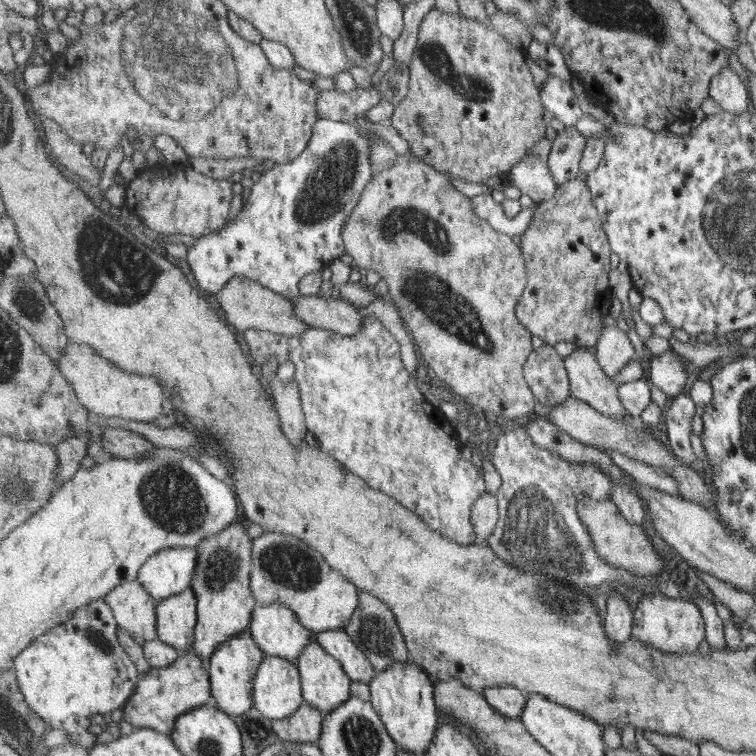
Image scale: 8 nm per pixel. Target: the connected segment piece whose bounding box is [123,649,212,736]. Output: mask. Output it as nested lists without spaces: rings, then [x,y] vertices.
[[[189,649],[184,653],[181,652],[179,659],[172,665],[151,668],[148,673],[140,677],[136,690],[123,707],[123,719],[131,724],[134,729],[150,728],[171,736],[177,724],[177,720],[181,715],[210,704],[211,702],[212,686],[210,669],[205,667],[204,660],[195,653],[195,650]]]

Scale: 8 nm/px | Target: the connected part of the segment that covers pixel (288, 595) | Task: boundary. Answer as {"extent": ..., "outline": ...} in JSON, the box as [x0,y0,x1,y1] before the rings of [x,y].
{"extent":[251,531,361,634],"outline":[[[266,531],[253,539],[251,590],[257,599],[257,608],[258,606],[268,606],[273,601],[283,602],[297,612],[299,621],[314,634],[345,628],[360,608],[359,594],[361,590],[355,583],[333,569],[321,551],[315,550],[306,541],[295,535],[286,535],[279,531]]]}

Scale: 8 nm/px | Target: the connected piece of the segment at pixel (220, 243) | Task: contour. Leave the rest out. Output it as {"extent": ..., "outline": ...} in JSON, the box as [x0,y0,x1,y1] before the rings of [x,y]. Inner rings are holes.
{"extent":[187,119,375,300],"outline":[[[319,119],[313,128],[313,137],[307,148],[284,165],[275,164],[265,171],[250,189],[241,213],[230,219],[220,230],[196,238],[187,250],[187,262],[200,290],[216,294],[235,277],[247,277],[263,286],[295,300],[300,296],[299,285],[307,274],[331,267],[346,252],[343,229],[347,217],[353,213],[361,195],[375,172],[371,162],[371,145],[374,137],[359,128],[355,122]]]}

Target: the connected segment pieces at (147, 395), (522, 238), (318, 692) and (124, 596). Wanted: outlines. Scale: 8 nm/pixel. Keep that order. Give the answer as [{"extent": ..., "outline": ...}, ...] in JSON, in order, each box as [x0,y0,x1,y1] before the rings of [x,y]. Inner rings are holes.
[{"extent":[58,343,166,422],"outline":[[[71,343],[58,367],[76,391],[76,396],[89,411],[103,417],[119,416],[126,420],[152,422],[163,414],[166,395],[155,377],[122,370],[96,354],[90,345]]]},{"extent":[517,176,613,350],"outline":[[[578,176],[558,185],[553,198],[538,203],[528,228],[517,239],[529,274],[527,288],[517,303],[517,318],[548,345],[573,342],[594,350],[605,328],[603,316],[609,312],[611,302],[609,282],[613,250],[586,180]]]},{"extent":[296,637,352,717],"outline":[[[315,637],[305,647],[296,663],[300,670],[305,702],[313,707],[317,707],[325,717],[337,709],[339,705],[347,702],[352,696],[352,678],[345,672],[341,662],[332,654],[329,654],[329,651],[325,650],[325,647],[321,646],[321,643]]]},{"extent":[105,580,158,641],"outline":[[[139,580],[123,581],[116,589],[113,589],[106,597],[105,601],[109,603],[114,611],[114,616],[118,624],[125,628],[131,635],[141,635],[145,641],[158,638],[158,622],[156,609],[158,603],[145,586]]]}]

